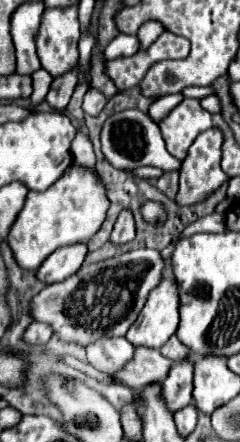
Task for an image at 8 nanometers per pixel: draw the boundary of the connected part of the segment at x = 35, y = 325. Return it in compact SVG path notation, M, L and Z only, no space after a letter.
M32 322L24 334L24 340L30 346L44 346L52 336L52 328L44 322Z

